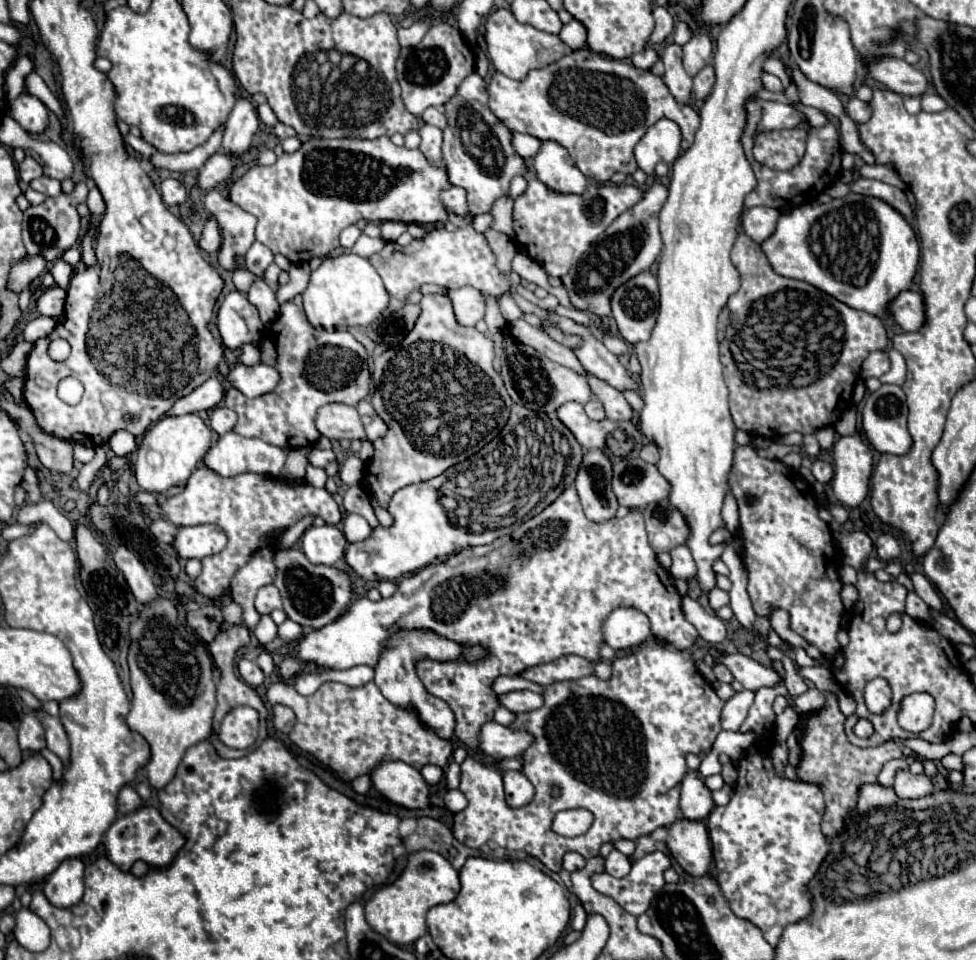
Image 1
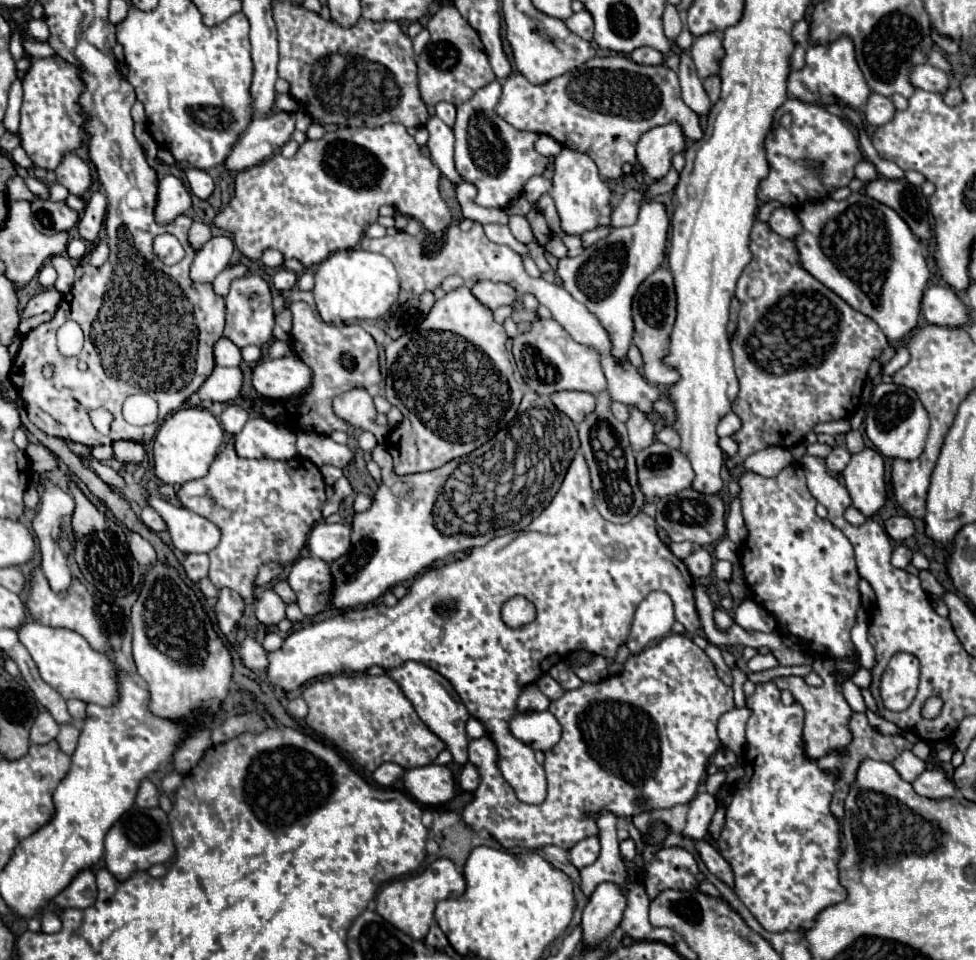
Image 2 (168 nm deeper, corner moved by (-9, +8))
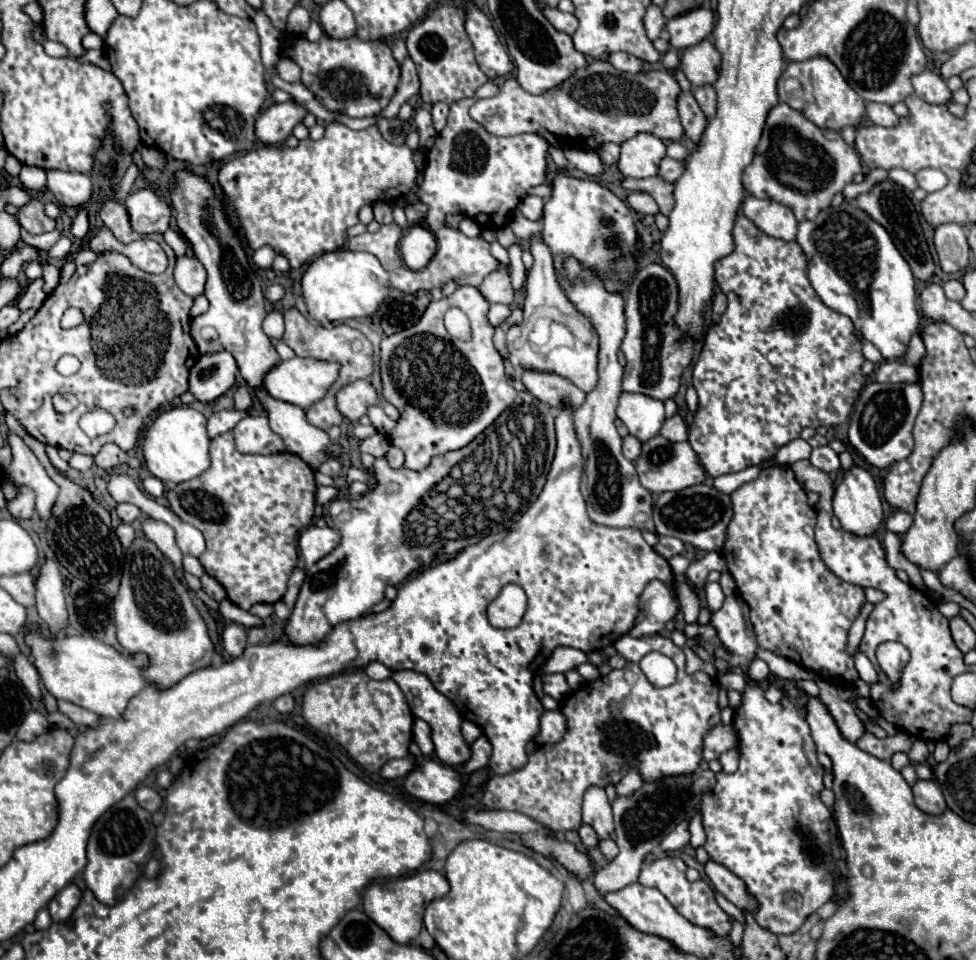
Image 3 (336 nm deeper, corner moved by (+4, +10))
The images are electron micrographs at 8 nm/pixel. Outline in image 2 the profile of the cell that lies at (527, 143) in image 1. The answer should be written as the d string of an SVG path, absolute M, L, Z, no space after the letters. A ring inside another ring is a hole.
M541 134L541 136L539 136L539 140L537 140L535 148L537 148L537 152L539 152L539 154L549 156L549 158L553 158L555 154L559 154L559 150L563 150L563 146L561 146L559 142L555 142L551 136L545 136L545 134Z

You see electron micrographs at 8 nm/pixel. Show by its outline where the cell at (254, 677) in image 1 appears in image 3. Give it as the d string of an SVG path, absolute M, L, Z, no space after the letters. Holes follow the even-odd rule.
M228 624L224 628L224 634L222 634L222 644L224 644L224 650L232 656L232 658L238 658L244 654L244 648L246 648L246 630L244 626L240 624Z

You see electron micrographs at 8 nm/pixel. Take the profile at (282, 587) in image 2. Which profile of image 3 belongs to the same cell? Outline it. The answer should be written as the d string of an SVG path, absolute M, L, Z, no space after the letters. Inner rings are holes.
M230 432L212 438L210 442L210 468L194 480L180 482L166 492L170 508L188 524L196 526L206 538L206 552L200 556L200 564L206 574L216 578L228 594L228 600L242 610L250 610L254 604L276 604L286 594L286 582L298 562L296 538L304 526L312 524L314 516L314 470L296 454L282 452L270 456L240 454L234 448Z

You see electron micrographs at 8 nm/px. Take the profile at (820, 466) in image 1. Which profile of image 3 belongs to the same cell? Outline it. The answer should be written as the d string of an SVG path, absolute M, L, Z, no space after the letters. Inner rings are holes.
M818 446L812 450L812 456L810 456L810 462L824 470L824 472L836 472L840 470L840 460L838 460L838 454L830 448L830 446Z

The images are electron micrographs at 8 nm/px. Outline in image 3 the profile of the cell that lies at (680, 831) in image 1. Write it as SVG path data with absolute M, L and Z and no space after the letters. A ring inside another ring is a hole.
M708 860L708 862L704 864L704 870L706 870L706 876L712 880L714 888L716 888L726 900L730 900L732 904L736 904L738 908L748 910L748 912L752 912L752 910L758 908L756 900L748 896L746 886L742 884L742 880L736 878L728 868L724 868L722 864L718 864L718 862L714 862L714 860Z

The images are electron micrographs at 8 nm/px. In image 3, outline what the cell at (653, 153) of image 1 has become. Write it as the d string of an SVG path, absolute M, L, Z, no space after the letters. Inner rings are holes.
M640 132L622 144L618 168L622 176L650 178L656 176L660 160L666 156L666 144L654 136Z

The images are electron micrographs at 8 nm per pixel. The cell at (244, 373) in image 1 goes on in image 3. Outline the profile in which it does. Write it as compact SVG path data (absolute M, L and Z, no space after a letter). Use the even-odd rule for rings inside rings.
M294 356L290 360L282 360L274 368L270 368L264 374L262 388L266 390L266 394L270 394L276 400L282 400L282 402L288 402L288 404L296 404L300 408L306 408L306 406L318 402L326 394L326 390L336 380L336 376L338 376L338 364Z

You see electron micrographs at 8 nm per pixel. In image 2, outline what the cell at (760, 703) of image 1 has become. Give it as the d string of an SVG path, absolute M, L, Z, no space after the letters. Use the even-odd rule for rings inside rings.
M757 686L757 690L747 696L747 708L751 710L751 718L747 722L747 754L745 754L745 776L731 786L731 804L725 810L725 828L721 832L721 838L717 840L717 848L721 852L721 856L725 860L729 860L729 864L733 866L733 874L735 874L735 894L739 896L739 900L753 912L753 916L759 920L759 924L767 930L767 932L795 932L801 928L801 924L811 922L817 918L817 914L837 902L843 902L847 898L847 892L843 890L843 886L839 884L839 872L837 872L837 862L841 856L841 846L839 846L839 822L837 818L831 814L829 804L831 804L831 796L833 796L833 788L835 788L835 774L827 774L825 770L821 770L817 766L815 760L811 760L805 752L803 746L803 720L805 720L805 712L801 708L801 704L791 704L785 706L779 698L779 688L777 686Z

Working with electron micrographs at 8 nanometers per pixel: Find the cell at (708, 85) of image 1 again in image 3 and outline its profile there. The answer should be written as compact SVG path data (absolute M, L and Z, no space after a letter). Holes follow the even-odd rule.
M706 84L706 86L694 86L694 88L692 88L692 94L694 94L694 98L698 100L702 112L704 112L708 118L714 116L714 108L716 108L716 92L714 92L714 88L712 88L710 84Z

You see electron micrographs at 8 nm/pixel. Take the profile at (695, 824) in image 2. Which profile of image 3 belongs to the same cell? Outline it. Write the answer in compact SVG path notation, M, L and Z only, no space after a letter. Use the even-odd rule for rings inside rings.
M682 820L664 840L662 840L662 848L666 852L674 852L674 850L682 850L688 842L690 842L690 832L688 832L688 824L690 820Z

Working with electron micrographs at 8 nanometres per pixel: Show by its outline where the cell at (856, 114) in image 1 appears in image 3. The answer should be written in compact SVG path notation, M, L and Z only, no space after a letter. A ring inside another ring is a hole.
M868 102L866 104L866 118L872 124L878 124L878 126L898 124L898 116L892 112L892 108L888 104L878 104L878 102Z

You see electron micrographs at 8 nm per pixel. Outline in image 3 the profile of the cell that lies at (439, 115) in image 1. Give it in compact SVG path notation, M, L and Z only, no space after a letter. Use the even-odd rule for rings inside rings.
M436 102L436 104L432 104L432 108L430 108L432 122L434 122L434 128L436 128L438 132L440 132L440 130L446 126L448 110L450 110L450 106L448 106L448 104L444 104L444 102Z

